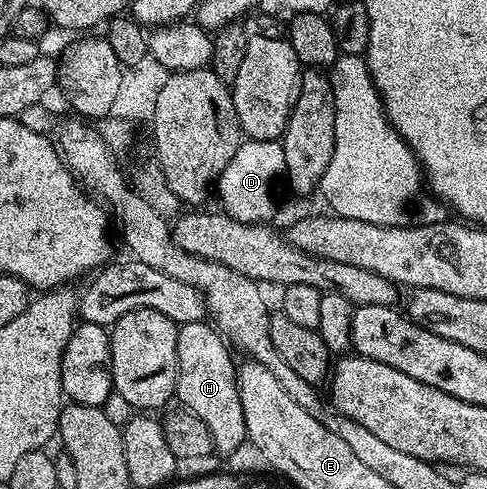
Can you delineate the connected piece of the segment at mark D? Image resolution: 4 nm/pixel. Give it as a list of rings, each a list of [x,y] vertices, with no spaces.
[[[253,138],[241,141],[238,152],[234,152],[234,160],[226,164],[218,179],[218,194],[220,190],[223,213],[239,222],[271,223],[271,218],[276,214],[276,189],[282,186],[285,168],[283,141],[271,142]]]

